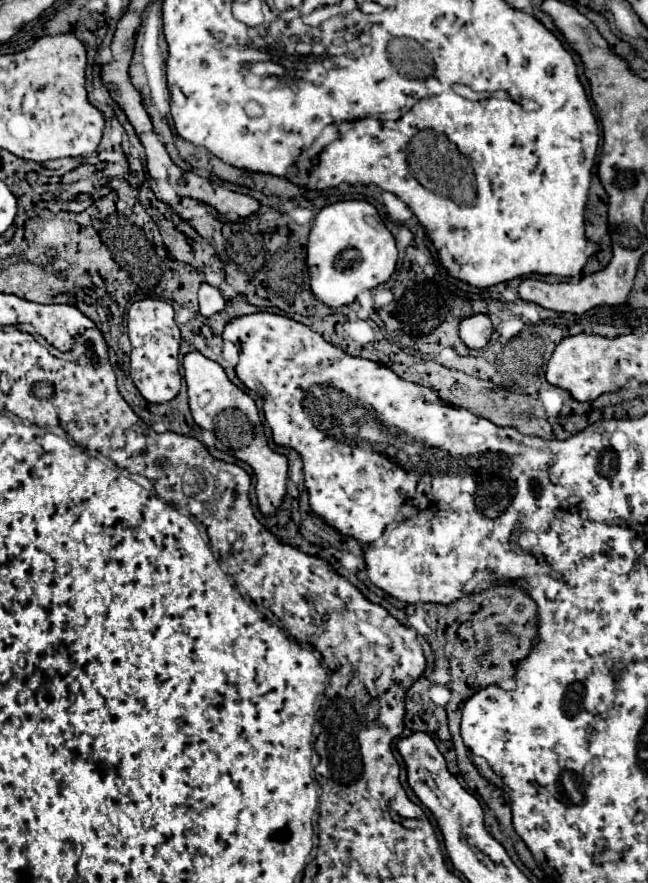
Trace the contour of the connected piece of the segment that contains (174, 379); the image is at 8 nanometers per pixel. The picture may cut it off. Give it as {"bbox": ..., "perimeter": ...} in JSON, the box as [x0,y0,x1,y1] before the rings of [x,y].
{"bbox":[127,299,181,403],"perimeter":[[[143,299],[131,305],[127,317],[131,339],[131,379],[149,403],[167,403],[179,395],[179,347],[181,333],[173,319],[173,307],[167,301]]]}

